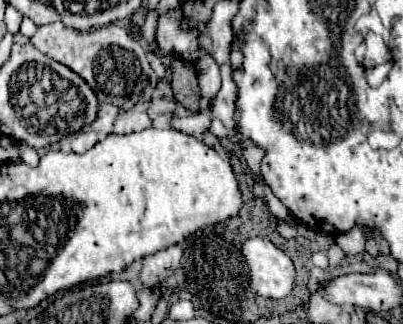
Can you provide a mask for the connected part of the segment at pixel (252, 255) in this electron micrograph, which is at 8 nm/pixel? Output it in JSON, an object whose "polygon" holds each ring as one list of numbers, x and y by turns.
{"polygon":[[248,238,240,254,248,270,246,280,248,280,250,292,270,300,286,298,292,292,296,284,294,264,270,240]]}

